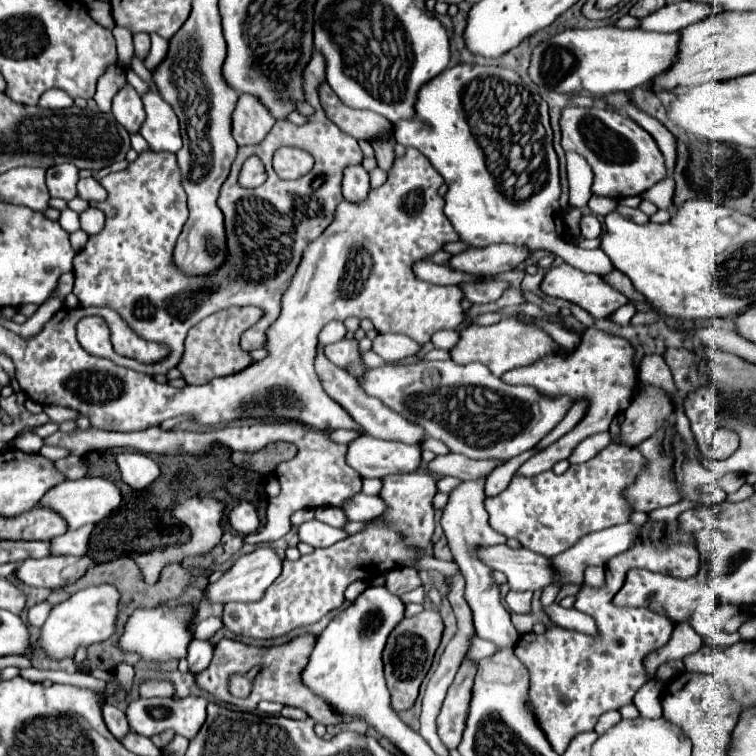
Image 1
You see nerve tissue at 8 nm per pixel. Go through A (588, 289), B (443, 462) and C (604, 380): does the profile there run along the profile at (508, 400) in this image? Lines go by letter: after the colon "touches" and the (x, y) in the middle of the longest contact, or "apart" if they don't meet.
A: apart
B: touches (477, 458)
C: touches (537, 389)

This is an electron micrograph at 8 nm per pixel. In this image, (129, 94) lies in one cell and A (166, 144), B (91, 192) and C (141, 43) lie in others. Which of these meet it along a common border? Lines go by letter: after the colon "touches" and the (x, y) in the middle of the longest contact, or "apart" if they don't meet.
A: touches (144, 113)
B: apart
C: apart

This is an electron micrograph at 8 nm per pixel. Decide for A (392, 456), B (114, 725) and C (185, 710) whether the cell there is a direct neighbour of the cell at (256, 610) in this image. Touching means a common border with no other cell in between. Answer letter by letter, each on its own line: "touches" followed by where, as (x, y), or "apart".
A: touches (402, 472)
B: apart
C: apart

